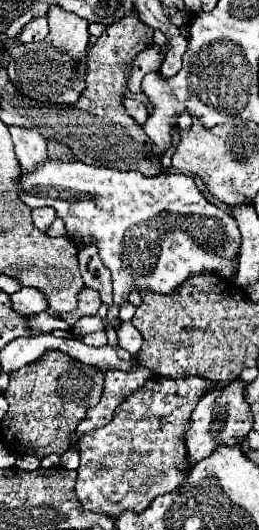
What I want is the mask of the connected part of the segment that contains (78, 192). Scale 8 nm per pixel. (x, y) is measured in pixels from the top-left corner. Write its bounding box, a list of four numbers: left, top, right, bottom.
[16,159,240,305]

